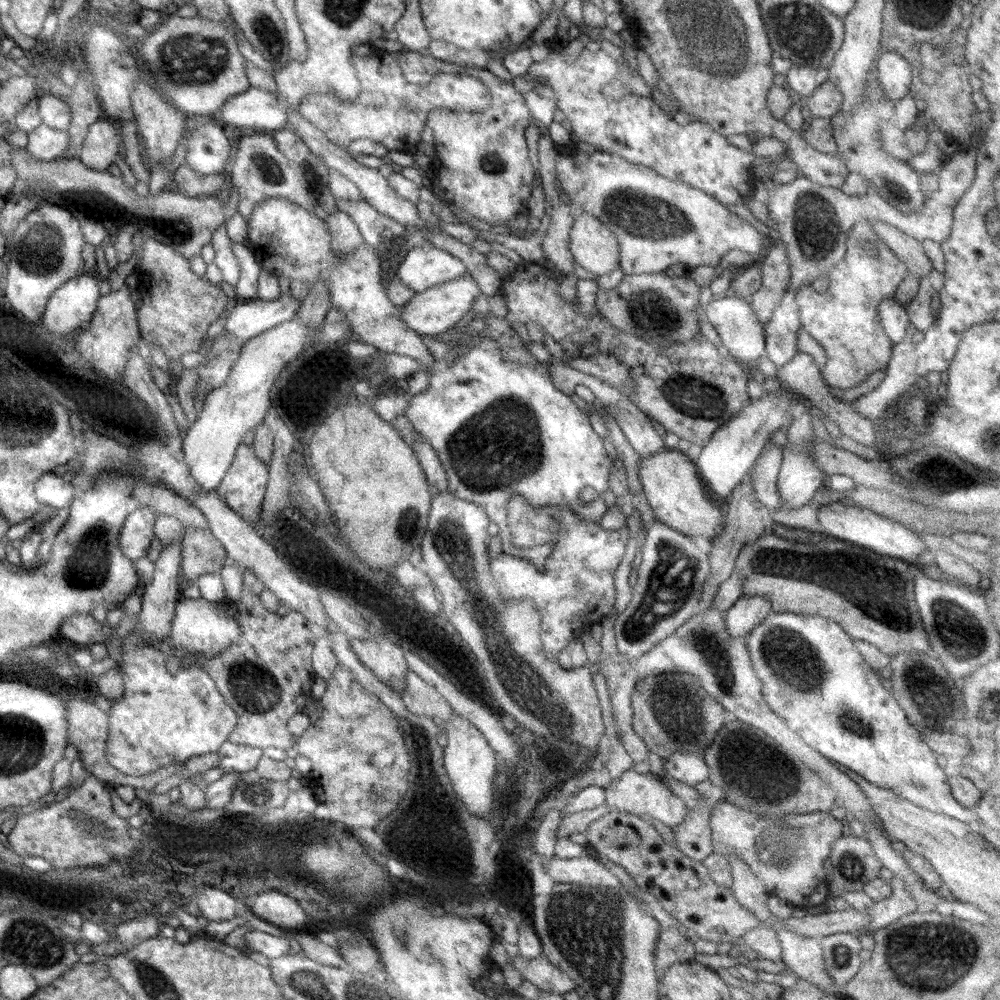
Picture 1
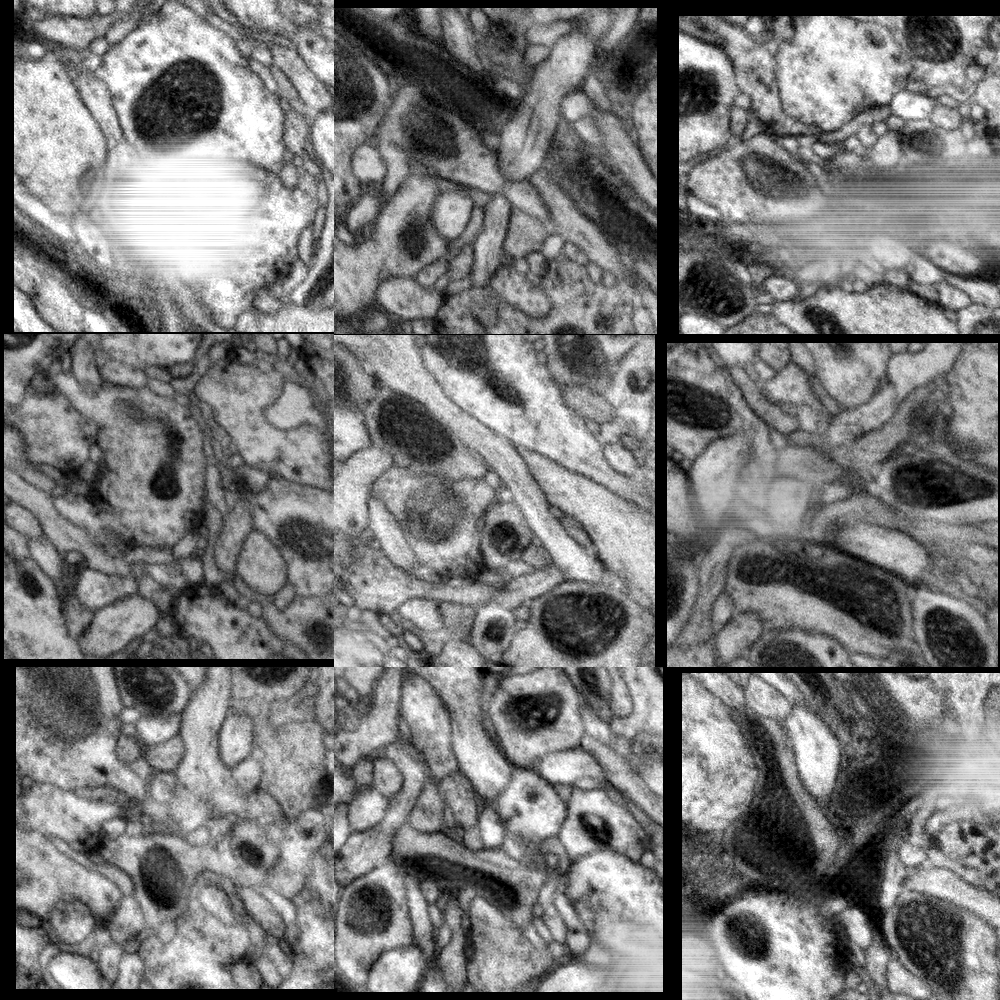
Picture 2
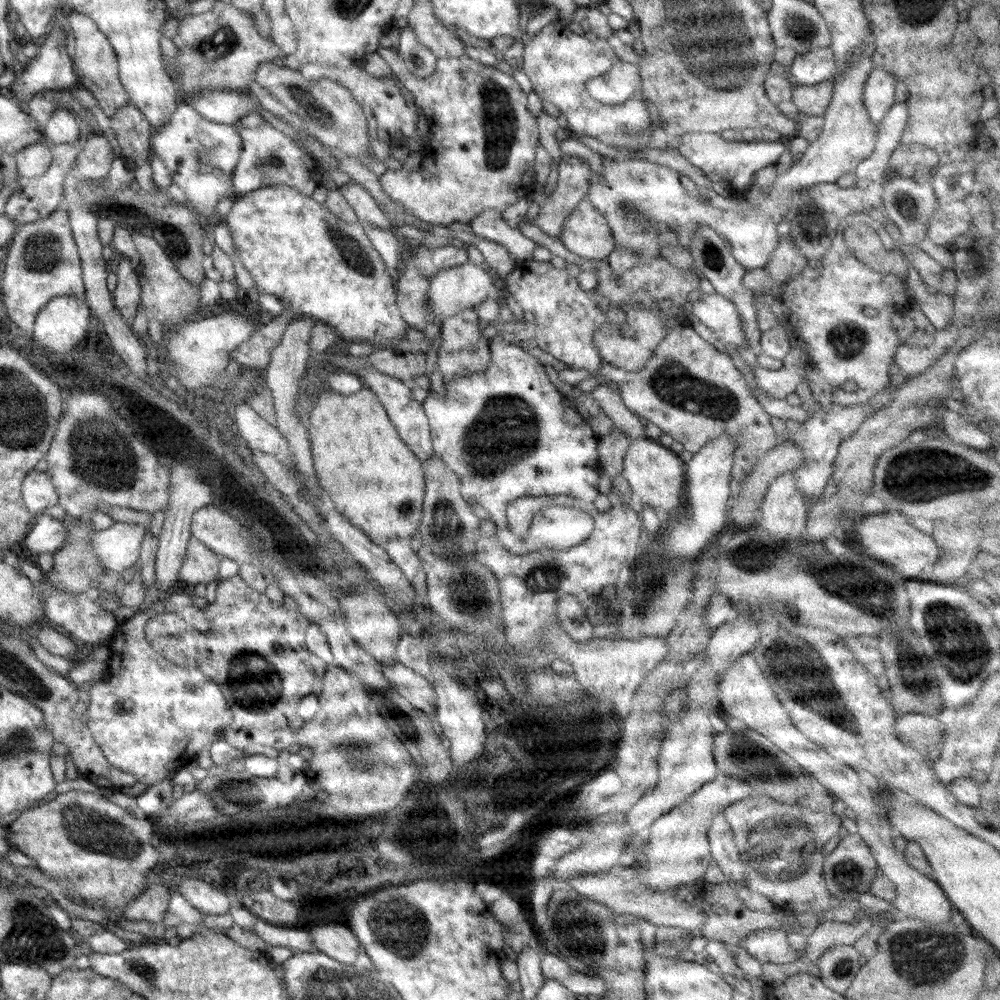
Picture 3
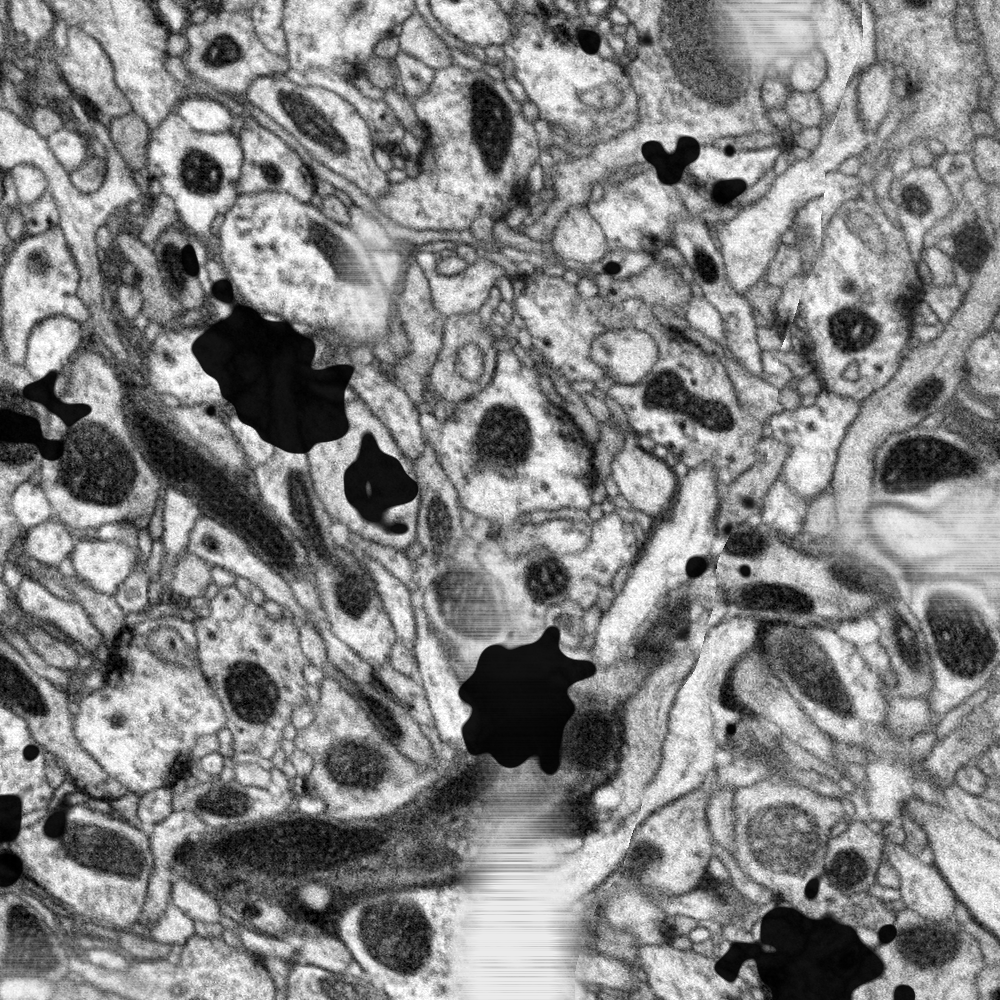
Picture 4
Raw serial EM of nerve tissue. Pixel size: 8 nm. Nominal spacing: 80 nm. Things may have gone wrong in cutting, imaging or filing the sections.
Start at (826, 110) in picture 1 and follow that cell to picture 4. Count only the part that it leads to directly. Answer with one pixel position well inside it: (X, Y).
(806, 108)

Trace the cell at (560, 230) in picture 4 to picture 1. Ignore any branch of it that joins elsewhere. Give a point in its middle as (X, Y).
(593, 246)

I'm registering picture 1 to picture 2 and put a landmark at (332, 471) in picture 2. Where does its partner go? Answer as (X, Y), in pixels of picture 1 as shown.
(662, 146)

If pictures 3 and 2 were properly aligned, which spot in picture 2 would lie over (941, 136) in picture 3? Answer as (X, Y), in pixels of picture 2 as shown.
(290, 791)

